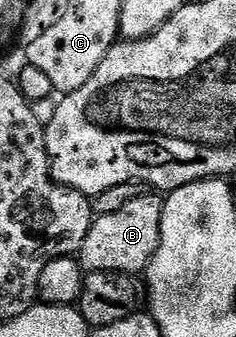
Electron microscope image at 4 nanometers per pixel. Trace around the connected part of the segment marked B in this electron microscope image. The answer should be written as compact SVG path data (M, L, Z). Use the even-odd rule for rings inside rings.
M145 192L138 200L130 200L118 212L101 214L95 219L82 244L78 261L85 271L114 272L140 276L147 271L152 257L160 251L160 229L164 198L156 192Z

